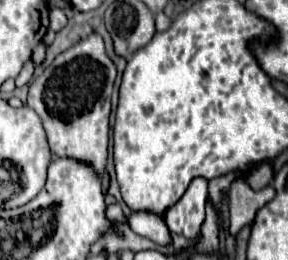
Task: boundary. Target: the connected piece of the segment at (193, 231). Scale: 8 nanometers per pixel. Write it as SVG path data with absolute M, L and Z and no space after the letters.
M203 178L191 180L191 184L187 186L187 192L179 198L179 204L173 204L163 214L167 228L175 234L183 234L189 240L195 240L205 220L207 196L209 196L207 180Z

